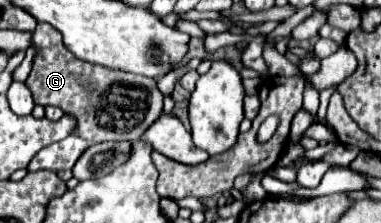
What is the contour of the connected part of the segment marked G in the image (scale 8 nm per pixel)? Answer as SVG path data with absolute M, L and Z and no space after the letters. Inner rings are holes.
M46 22L38 24L32 42L40 48L32 72L26 80L26 86L30 88L34 102L42 106L60 106L66 114L76 116L78 136L88 140L90 144L106 140L136 142L142 136L142 132L160 116L162 94L154 80L130 72L100 68L96 64L86 64L78 60L70 50L66 50L60 32ZM114 86L116 96L106 96L112 92Z

